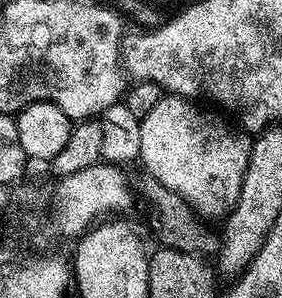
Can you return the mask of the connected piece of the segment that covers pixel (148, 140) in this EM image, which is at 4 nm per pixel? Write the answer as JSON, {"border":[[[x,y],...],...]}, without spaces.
{"border":[[[163,95],[160,103],[156,103],[156,107],[152,107],[152,111],[141,118],[140,161],[146,164],[145,172],[164,187],[180,194],[194,208],[195,213],[206,219],[225,218],[240,199],[240,187],[244,187],[244,171],[248,171],[248,159],[252,151],[251,134],[233,124],[226,125],[225,119],[221,117],[223,114],[218,113],[201,109],[198,103],[188,97]]]}

